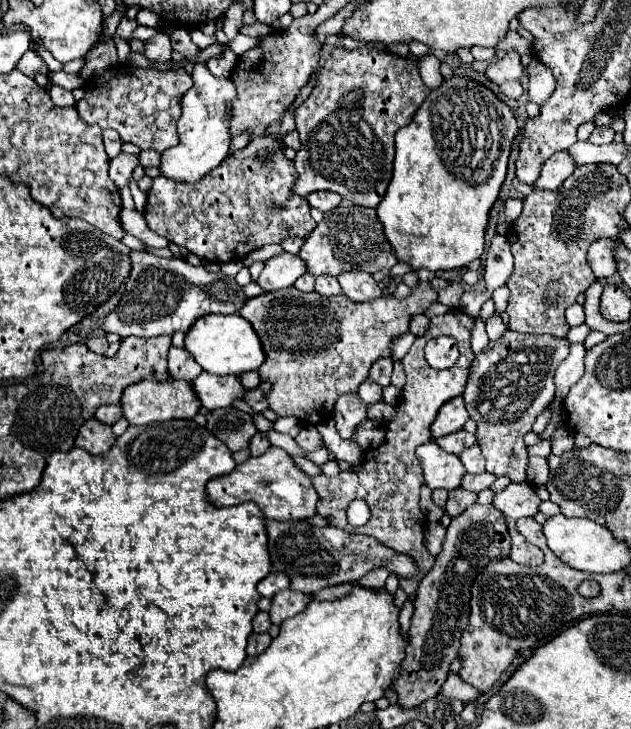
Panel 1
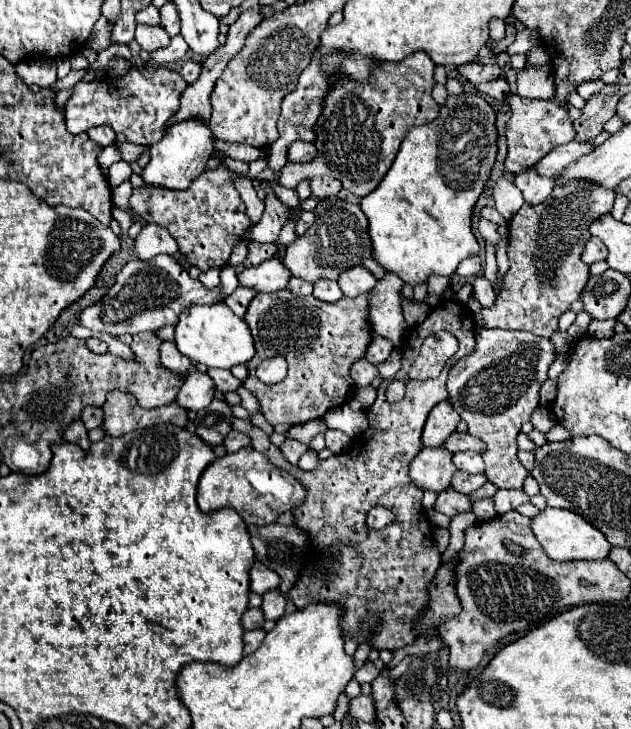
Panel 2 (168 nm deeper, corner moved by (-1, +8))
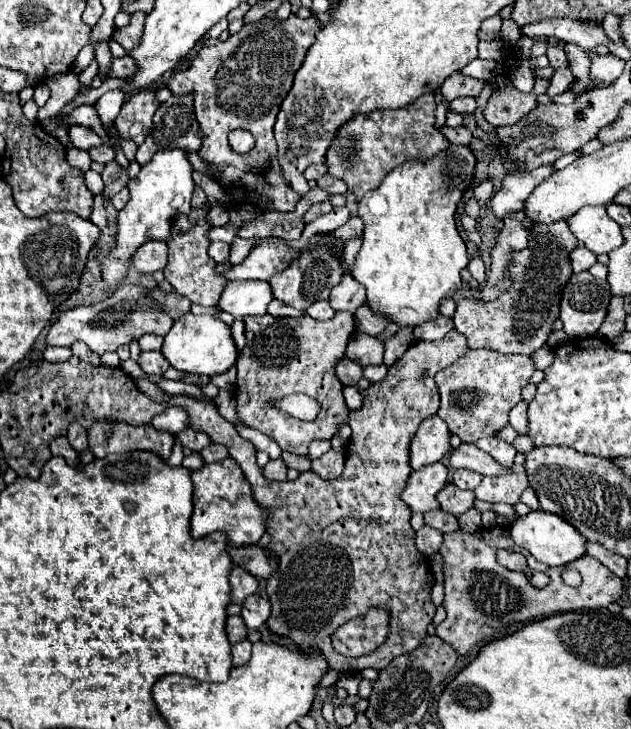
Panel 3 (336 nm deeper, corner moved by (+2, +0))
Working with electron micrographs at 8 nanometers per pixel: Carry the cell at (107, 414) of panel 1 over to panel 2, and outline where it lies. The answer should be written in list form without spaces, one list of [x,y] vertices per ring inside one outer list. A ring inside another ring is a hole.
[[[86,407],[82,411],[82,421],[88,429],[94,429],[94,427],[100,427],[104,423],[104,411],[102,407]]]

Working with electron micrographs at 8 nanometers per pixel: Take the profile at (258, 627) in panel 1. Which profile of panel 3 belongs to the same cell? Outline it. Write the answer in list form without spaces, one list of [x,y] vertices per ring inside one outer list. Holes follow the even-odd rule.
[[[235,615],[235,617],[227,617],[225,631],[227,631],[227,637],[229,637],[231,643],[239,643],[241,639],[247,637],[247,627],[245,627],[243,619],[239,619],[239,615]]]

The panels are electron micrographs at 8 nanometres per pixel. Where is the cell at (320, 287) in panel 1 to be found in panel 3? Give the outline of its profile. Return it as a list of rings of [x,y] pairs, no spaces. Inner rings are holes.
[[[315,301],[311,307],[309,307],[309,311],[305,311],[309,317],[313,317],[313,319],[317,319],[317,321],[327,321],[327,319],[331,319],[333,315],[335,315],[335,311],[329,307],[329,303],[327,301]]]

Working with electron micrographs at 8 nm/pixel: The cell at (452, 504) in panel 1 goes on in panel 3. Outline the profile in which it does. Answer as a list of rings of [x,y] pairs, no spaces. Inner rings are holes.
[[[435,509],[435,511],[429,511],[427,515],[423,515],[425,519],[425,525],[433,527],[433,529],[439,529],[441,533],[451,533],[451,531],[457,531],[459,529],[459,523],[457,523],[457,517],[441,511],[441,509]]]

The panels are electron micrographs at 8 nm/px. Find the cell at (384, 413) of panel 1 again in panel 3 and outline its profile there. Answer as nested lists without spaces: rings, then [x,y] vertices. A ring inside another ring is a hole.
[[[343,387],[343,395],[345,395],[345,401],[351,411],[359,409],[363,405],[363,399],[361,399],[361,393],[357,387]]]

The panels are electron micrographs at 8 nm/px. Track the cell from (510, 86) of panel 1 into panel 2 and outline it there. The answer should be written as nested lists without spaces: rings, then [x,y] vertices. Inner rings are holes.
[[[500,77],[500,79],[494,79],[494,81],[488,81],[484,85],[478,85],[476,91],[480,95],[486,95],[486,97],[492,97],[492,99],[506,99],[510,95],[510,83],[506,77]]]

